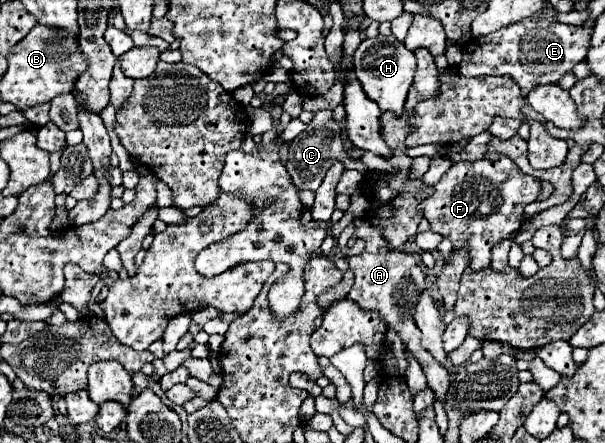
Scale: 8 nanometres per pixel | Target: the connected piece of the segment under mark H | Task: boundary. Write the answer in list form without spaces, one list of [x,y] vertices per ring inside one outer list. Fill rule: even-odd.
[[[394,35],[364,39],[354,53],[354,71],[360,85],[364,87],[364,93],[372,101],[376,101],[382,111],[394,111],[396,115],[402,115],[404,99],[416,71],[416,57],[412,51],[406,49],[404,43],[400,43]]]

